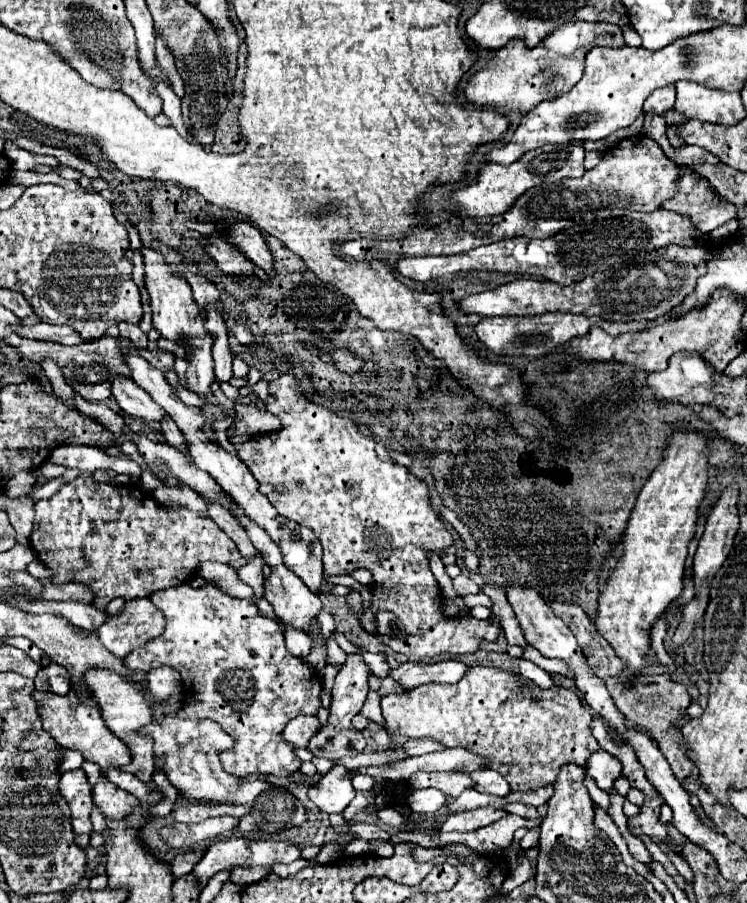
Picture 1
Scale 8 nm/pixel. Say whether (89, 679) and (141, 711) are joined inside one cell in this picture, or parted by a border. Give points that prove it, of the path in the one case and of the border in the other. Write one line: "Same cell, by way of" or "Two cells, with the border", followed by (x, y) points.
Same cell, by way of (121, 690)

